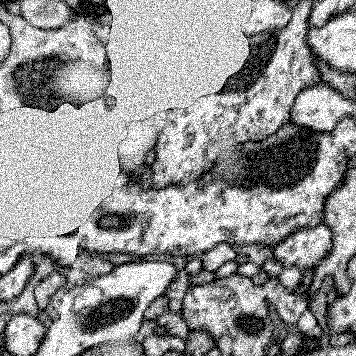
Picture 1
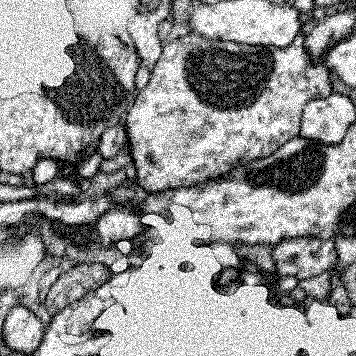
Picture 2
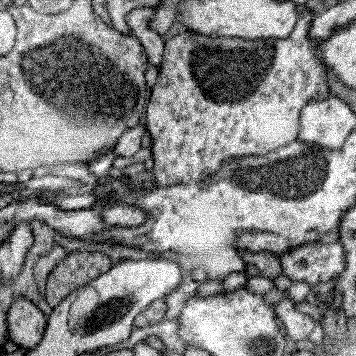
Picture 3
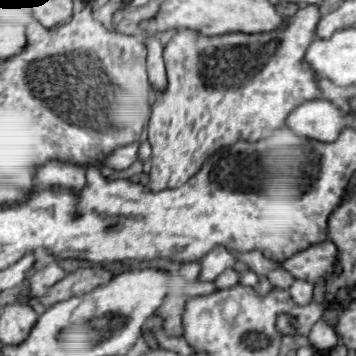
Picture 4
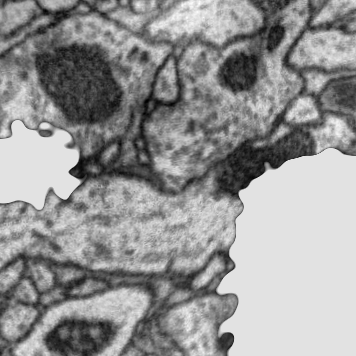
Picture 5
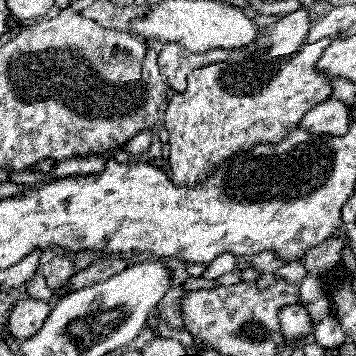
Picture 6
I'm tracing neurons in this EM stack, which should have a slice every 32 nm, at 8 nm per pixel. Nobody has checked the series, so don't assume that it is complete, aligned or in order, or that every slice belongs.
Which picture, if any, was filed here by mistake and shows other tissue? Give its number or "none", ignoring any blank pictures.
none

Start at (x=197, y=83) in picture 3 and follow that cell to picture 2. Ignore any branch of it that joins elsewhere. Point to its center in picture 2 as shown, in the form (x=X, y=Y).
(x=221, y=106)

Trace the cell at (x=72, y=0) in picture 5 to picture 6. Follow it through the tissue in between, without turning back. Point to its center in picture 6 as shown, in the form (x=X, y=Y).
(x=26, y=5)

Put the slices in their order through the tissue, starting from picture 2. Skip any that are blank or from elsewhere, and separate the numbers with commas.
2, 3, 1, 4, 6, 5

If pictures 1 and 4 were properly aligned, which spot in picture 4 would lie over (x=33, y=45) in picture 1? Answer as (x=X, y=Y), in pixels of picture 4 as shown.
(x=44, y=41)

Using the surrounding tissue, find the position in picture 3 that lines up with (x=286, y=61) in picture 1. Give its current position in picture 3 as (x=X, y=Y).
(x=288, y=71)

